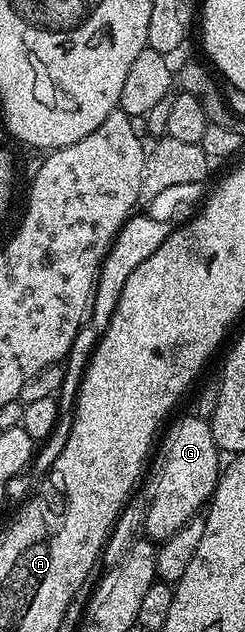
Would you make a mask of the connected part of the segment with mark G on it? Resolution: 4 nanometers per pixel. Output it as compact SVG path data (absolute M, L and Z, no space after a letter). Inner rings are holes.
M197 414L175 420L164 429L166 440L157 460L157 481L145 508L144 535L154 542L171 538L171 534L208 505L223 471L223 456L213 437L210 421Z

